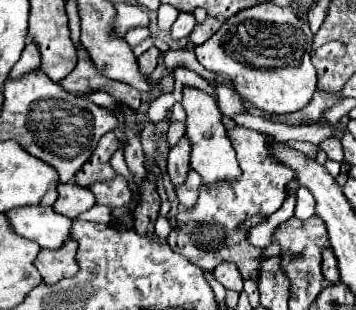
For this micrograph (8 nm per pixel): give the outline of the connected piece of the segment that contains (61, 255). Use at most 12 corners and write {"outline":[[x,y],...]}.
{"outline":[[76,241],[40,249],[34,265],[48,285],[72,277]]}

